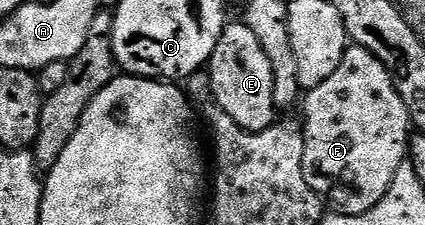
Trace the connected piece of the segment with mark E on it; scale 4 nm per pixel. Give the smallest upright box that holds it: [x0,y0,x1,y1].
[206,23,278,133]

